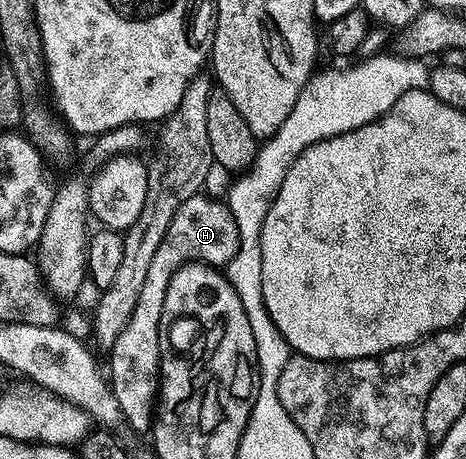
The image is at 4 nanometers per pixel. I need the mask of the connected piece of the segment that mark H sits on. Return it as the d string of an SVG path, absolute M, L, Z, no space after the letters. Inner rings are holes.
M205 196L187 199L187 203L179 207L175 219L171 219L171 227L167 227L167 235L163 235L163 243L159 243L155 259L151 259L151 268L147 270L147 279L143 283L143 291L139 291L135 309L131 311L126 326L119 331L119 337L107 353L107 380L121 408L124 424L130 425L137 433L148 434L155 420L161 376L159 319L171 275L179 266L190 263L225 267L231 259L235 259L235 253L239 251L239 227L235 227L235 219L228 204L224 200L216 201L213 197Z

